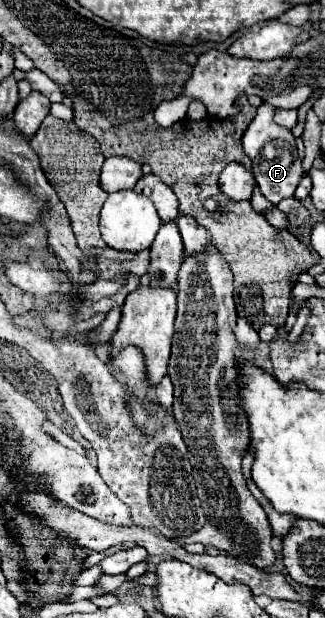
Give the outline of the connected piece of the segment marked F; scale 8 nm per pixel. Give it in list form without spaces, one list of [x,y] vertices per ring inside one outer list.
[[[263,103],[257,109],[255,119],[249,123],[247,131],[243,133],[243,149],[253,161],[251,171],[257,179],[257,185],[259,185],[261,193],[271,203],[279,203],[287,197],[293,197],[293,191],[299,185],[299,179],[303,177],[303,169],[301,169],[301,159],[297,155],[293,133],[289,129],[277,125],[273,121],[273,113],[275,113],[275,107],[269,105],[269,103]]]

